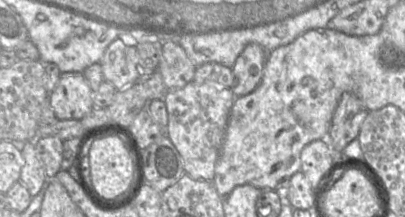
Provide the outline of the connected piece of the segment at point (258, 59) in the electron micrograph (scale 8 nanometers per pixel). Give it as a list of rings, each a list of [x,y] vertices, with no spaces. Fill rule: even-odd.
[[[248,44],[232,67],[234,82],[231,87],[236,97],[245,96],[259,85],[268,53],[258,44]]]

